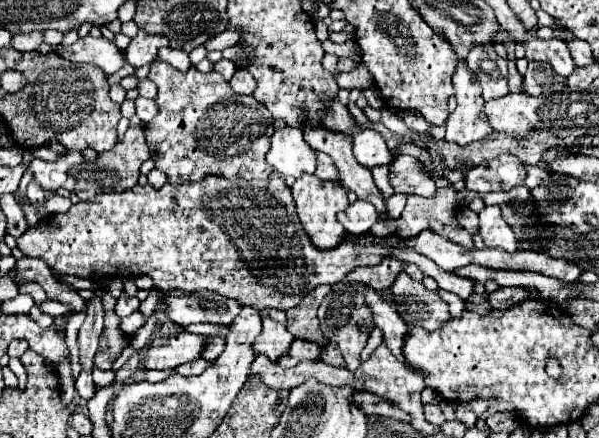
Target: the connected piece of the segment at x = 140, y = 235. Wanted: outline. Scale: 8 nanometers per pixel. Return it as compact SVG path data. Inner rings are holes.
M209 175L201 183L183 183L171 185L165 183L161 189L153 189L151 185L135 185L123 193L101 193L93 201L79 201L71 205L65 213L55 213L43 219L39 225L31 227L17 239L17 247L29 255L43 259L57 273L77 275L87 279L103 279L103 277L119 277L119 279L137 279L147 275L153 279L153 285L169 291L169 289L185 289L185 291L217 291L225 297L241 301L241 305L251 305L255 309L275 307L287 311L289 307L299 305L299 301L323 283L343 281L345 275L357 267L377 265L383 257L389 255L389 247L407 245L419 251L421 255L435 261L445 271L455 271L465 265L481 265L491 269L513 269L513 271L537 271L547 277L557 277L563 281L577 281L581 269L567 259L553 259L549 255L541 255L535 251L505 251L505 249L463 249L437 233L421 231L415 239L399 241L399 239L377 239L371 235L361 237L361 241L347 241L333 251L317 251L313 243L309 243L309 235L301 227L301 221L295 213L295 203L291 195L291 187L285 185L283 179L273 177L267 181L245 181L245 179L223 179Z

